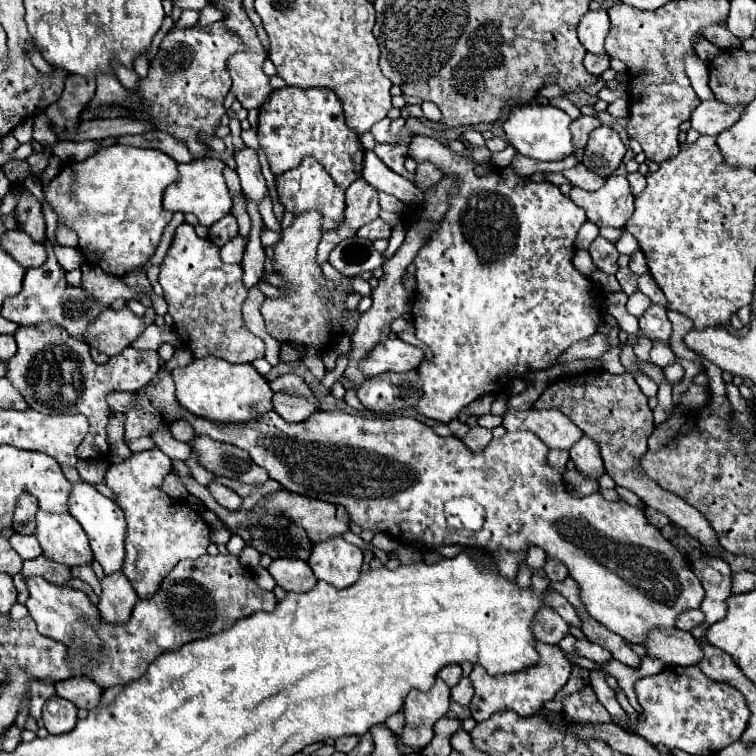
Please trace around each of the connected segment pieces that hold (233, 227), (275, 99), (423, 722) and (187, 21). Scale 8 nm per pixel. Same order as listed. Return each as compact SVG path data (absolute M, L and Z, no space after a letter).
M227 214L223 220L215 222L211 228L209 228L209 238L223 246L227 240L235 238L239 234L239 224L237 224L237 218L233 214Z
M295 88L275 90L271 100L259 110L259 144L265 150L267 162L275 176L295 168L305 156L313 156L331 174L335 184L347 188L361 178L365 150L359 136L345 124L341 100L327 88Z
M435 680L429 692L411 690L405 704L405 726L399 735L401 742L413 752L421 752L433 740L433 726L449 712L451 690L443 680Z
M184 10L180 18L174 23L173 26L177 26L177 28L189 28L194 26L194 24L198 21L199 12L193 10Z

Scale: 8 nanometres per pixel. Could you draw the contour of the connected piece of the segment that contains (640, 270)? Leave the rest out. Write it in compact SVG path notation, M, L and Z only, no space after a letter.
M637 250L637 252L633 252L633 254L631 254L629 270L631 270L631 272L637 276L637 278L649 272L649 268L647 268L647 262L645 262L645 256L643 256L643 252L641 252L641 250Z

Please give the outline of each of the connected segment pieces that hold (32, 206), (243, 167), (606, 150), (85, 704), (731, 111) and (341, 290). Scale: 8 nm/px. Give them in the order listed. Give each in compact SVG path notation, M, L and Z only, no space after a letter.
M21 194L19 202L17 202L17 210L19 214L19 224L21 230L27 232L33 240L43 242L45 240L45 220L40 202L32 194Z
M243 148L239 154L235 154L235 160L237 160L235 170L241 178L243 194L259 206L263 202L263 198L267 196L267 184L265 184L265 178L261 174L257 154L251 148Z
M601 126L589 136L583 154L583 164L601 178L607 178L619 168L625 152L627 148L621 142L619 134L609 126Z
M71 678L55 684L57 696L73 702L77 708L93 710L99 704L103 690L89 678Z
M705 100L697 106L697 110L691 114L691 128L695 128L699 134L717 136L723 130L731 128L743 114L745 104L729 106L721 100Z
M309 210L305 214L299 214L295 216L293 224L289 228L283 230L283 236L281 240L277 242L275 246L275 272L283 276L283 280L289 282L287 288L283 288L285 296L283 298L275 298L275 300L265 300L263 306L261 306L261 314L265 318L265 326L267 326L267 332L271 336L275 336L279 342L299 342L303 346L319 346L319 352L325 352L331 342L335 340L337 334L341 334L345 330L345 324L347 320L351 320L351 312L345 310L345 298L347 298L347 288L345 286L337 286L329 280L323 278L323 272L321 268L315 264L315 254L317 254L317 244L321 240L321 234L323 234L323 228L321 228L321 222L323 222L323 216L321 212L315 212L315 210Z

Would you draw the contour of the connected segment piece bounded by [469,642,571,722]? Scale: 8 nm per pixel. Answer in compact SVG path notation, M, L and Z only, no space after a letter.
M539 642L537 648L539 648L539 654L541 654L539 664L535 668L527 668L527 670L517 672L517 674L489 676L485 672L485 668L473 666L473 672L471 672L469 678L473 680L475 696L469 704L469 708L471 708L471 714L477 722L487 720L491 714L495 714L499 710L515 710L523 718L533 716L543 708L545 702L553 700L555 694L567 684L569 674L571 674L571 662L565 658L561 648L559 646L549 646L549 644L543 644L543 642Z

